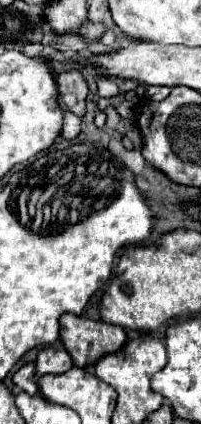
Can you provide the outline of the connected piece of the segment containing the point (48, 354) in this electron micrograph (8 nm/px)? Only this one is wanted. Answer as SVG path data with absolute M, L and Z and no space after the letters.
M43 347L37 355L37 375L47 375L47 373L65 373L73 367L73 361L65 347Z

